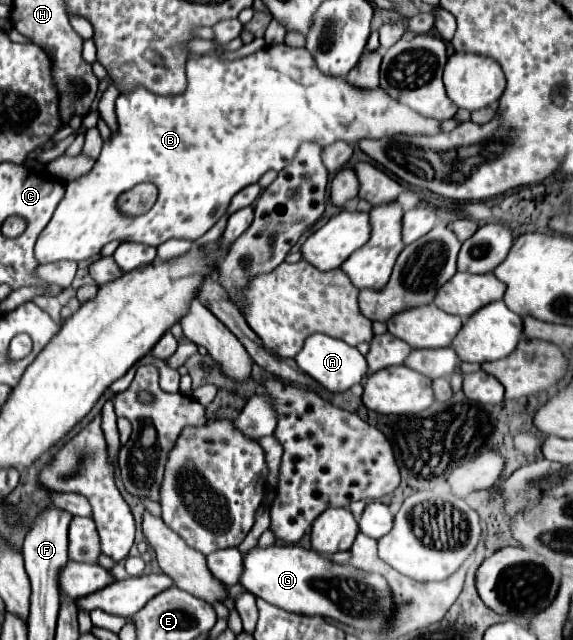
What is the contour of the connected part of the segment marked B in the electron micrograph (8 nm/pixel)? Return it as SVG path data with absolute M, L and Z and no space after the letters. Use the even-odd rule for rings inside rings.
M237 19L219 21L213 25L213 33L215 47L197 59L189 59L185 65L185 93L157 95L145 87L135 87L119 95L115 107L119 127L103 143L99 163L95 163L95 167L79 181L67 183L61 205L35 243L37 261L53 263L63 259L93 259L111 241L143 243L151 247L159 247L173 237L195 241L223 217L235 193L251 183L257 183L261 175L271 169L279 173L289 167L301 143L317 143L321 149L325 149L335 141L357 143L363 137L385 137L393 133L433 135L439 131L449 131L457 125L455 119L425 119L391 97L385 97L381 89L373 89L373 93L361 93L361 89L349 89L345 79L333 81L333 77L325 77L317 69L307 49L275 45L241 59L221 59L225 45L241 33L241 23ZM143 181L149 181L159 189L157 203L145 215L129 217L121 213L117 209L117 197Z

